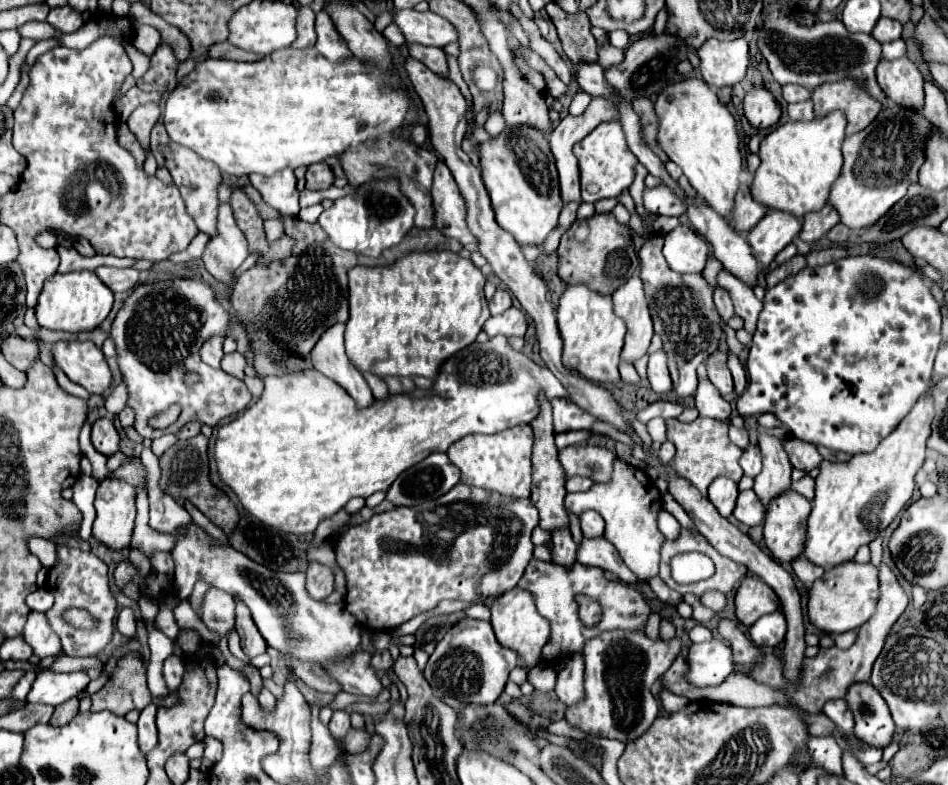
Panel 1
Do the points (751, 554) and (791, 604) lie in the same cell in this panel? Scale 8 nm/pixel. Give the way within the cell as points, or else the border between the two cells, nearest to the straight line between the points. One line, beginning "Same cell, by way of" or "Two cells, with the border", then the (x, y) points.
Same cell, by way of (757, 567), (791, 602)

